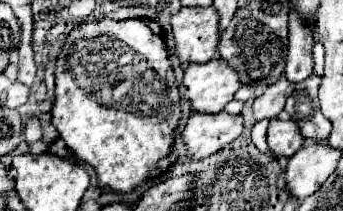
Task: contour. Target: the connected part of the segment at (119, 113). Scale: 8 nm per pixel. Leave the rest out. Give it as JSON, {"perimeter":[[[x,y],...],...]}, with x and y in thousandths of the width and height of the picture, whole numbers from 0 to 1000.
{"perimeter":[[[306,85],[294,104],[248,104],[248,114],[230,114],[230,123],[219,123],[219,142],[190,190],[190,218],[184,218],[172,275],[166,275],[166,322],[160,322],[166,417],[160,417],[160,502],[155,502],[155,559],[149,559],[149,578],[172,616],[172,645],[184,654],[190,692],[224,749],[236,749],[242,768],[254,768],[254,777],[265,777],[277,796],[283,844],[289,844],[289,882],[306,891],[306,900],[329,900],[329,910],[382,910],[382,900],[394,900],[399,882],[411,882],[429,853],[434,815],[446,796],[458,796],[458,768],[469,749],[490,744],[499,720],[501,687],[510,673],[504,626],[516,616],[522,559],[528,559],[528,464],[522,464],[522,427],[516,427],[516,379],[510,379],[504,313],[487,332],[487,351],[475,332],[458,341],[452,313],[499,313],[493,256],[487,256],[487,227],[481,227],[481,199],[475,199],[469,171],[446,161],[417,95],[399,95],[399,85],[353,95],[353,104],[324,95],[324,85]]]}

